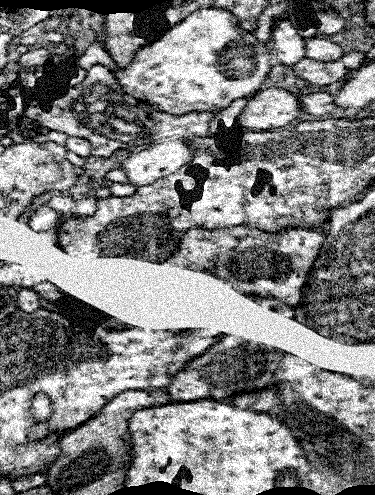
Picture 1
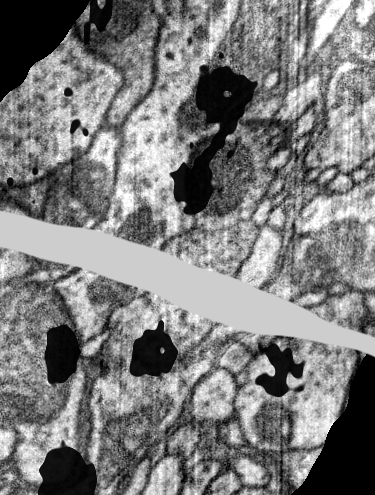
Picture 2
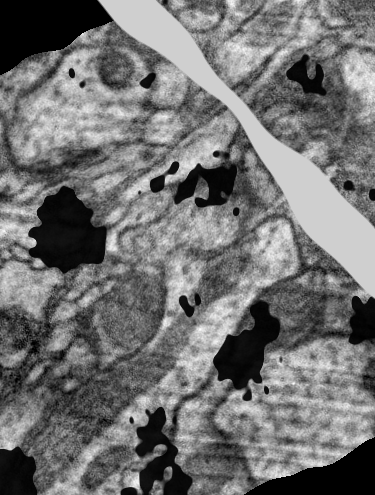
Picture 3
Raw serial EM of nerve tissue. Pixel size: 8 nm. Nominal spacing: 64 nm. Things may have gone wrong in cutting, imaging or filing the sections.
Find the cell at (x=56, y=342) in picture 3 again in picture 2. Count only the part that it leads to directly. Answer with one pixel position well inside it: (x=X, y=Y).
(x=299, y=97)

